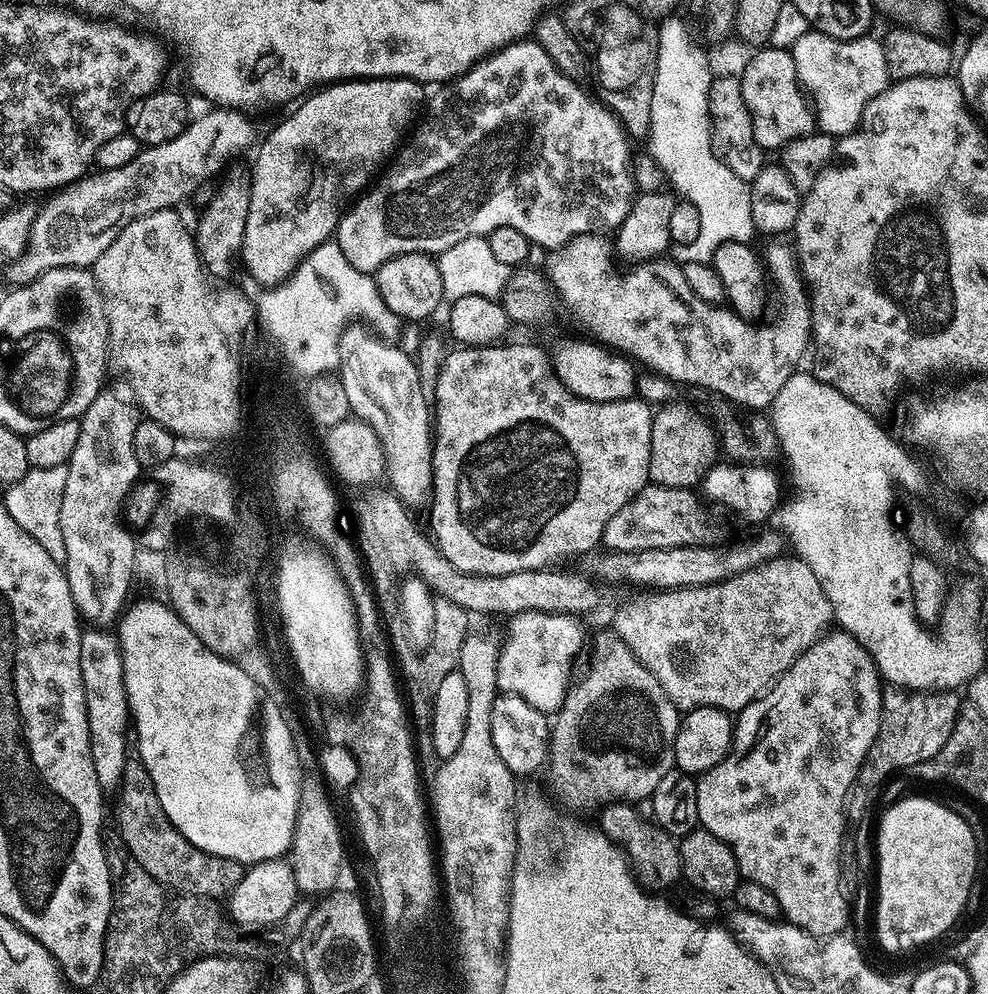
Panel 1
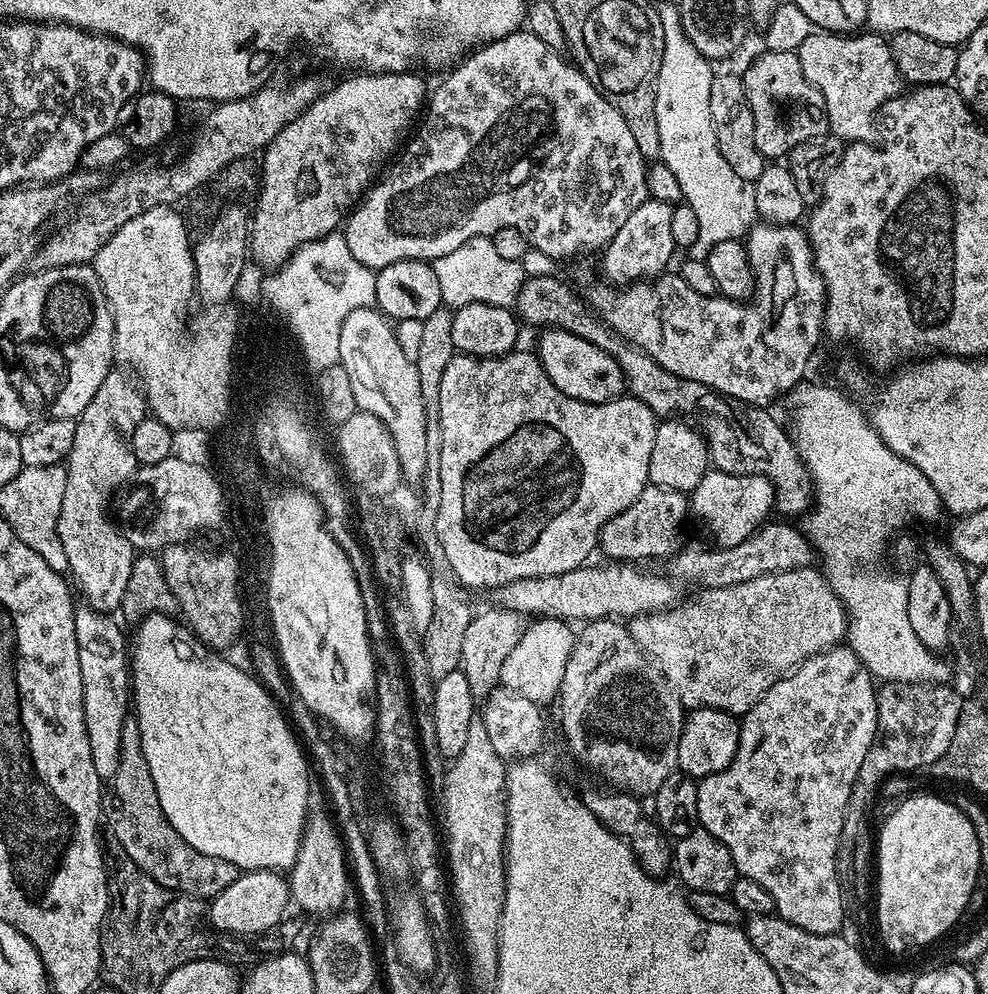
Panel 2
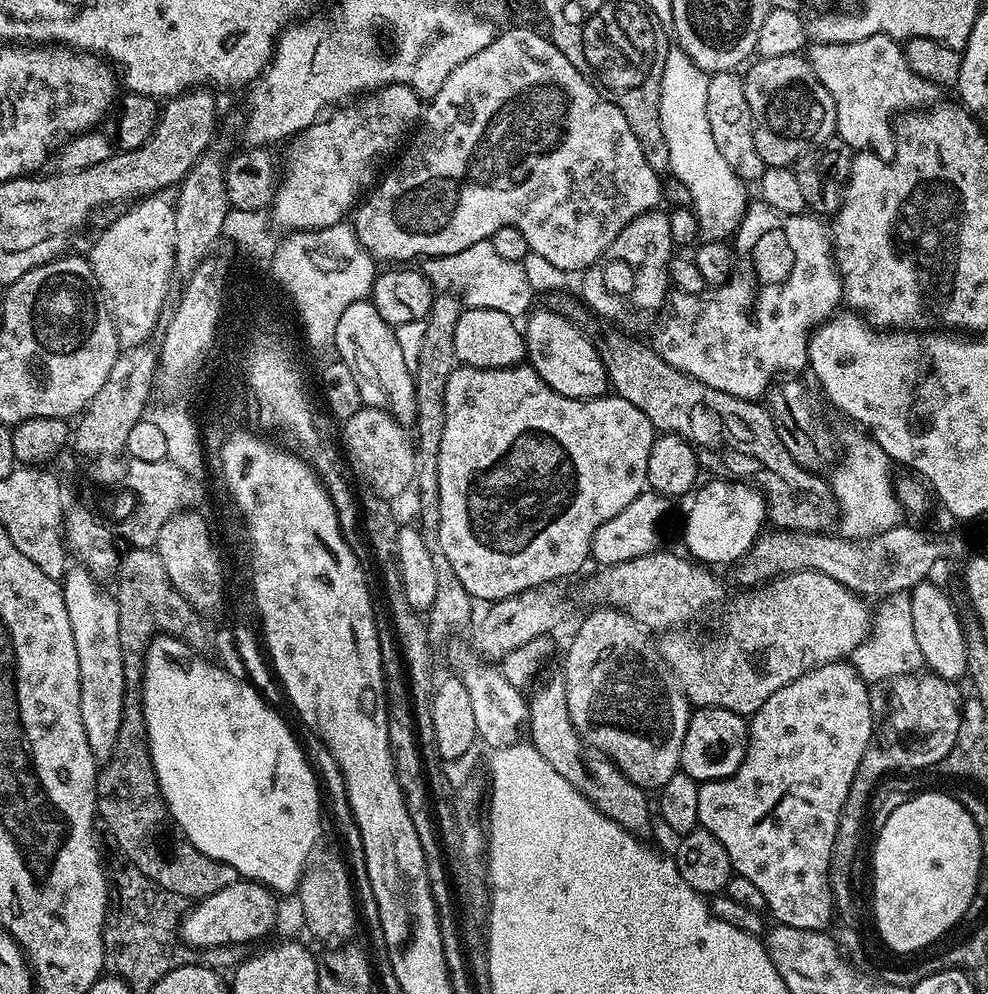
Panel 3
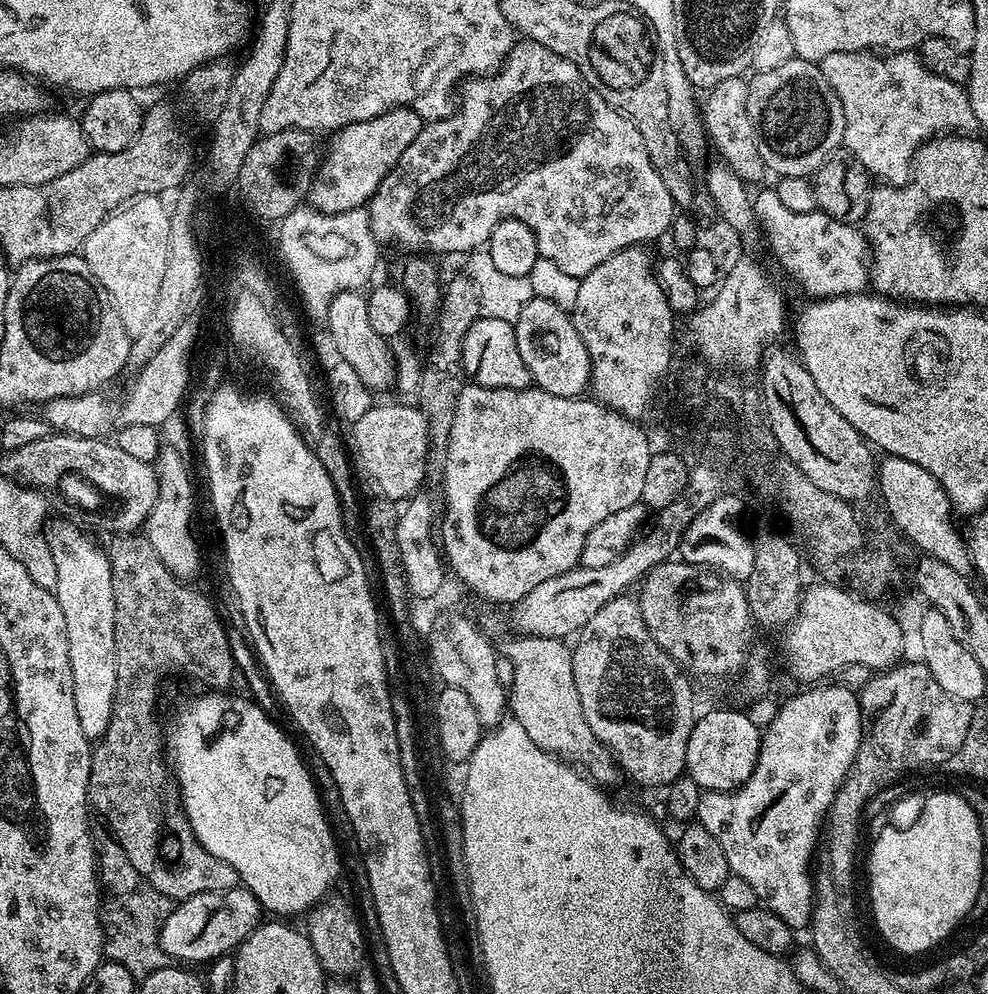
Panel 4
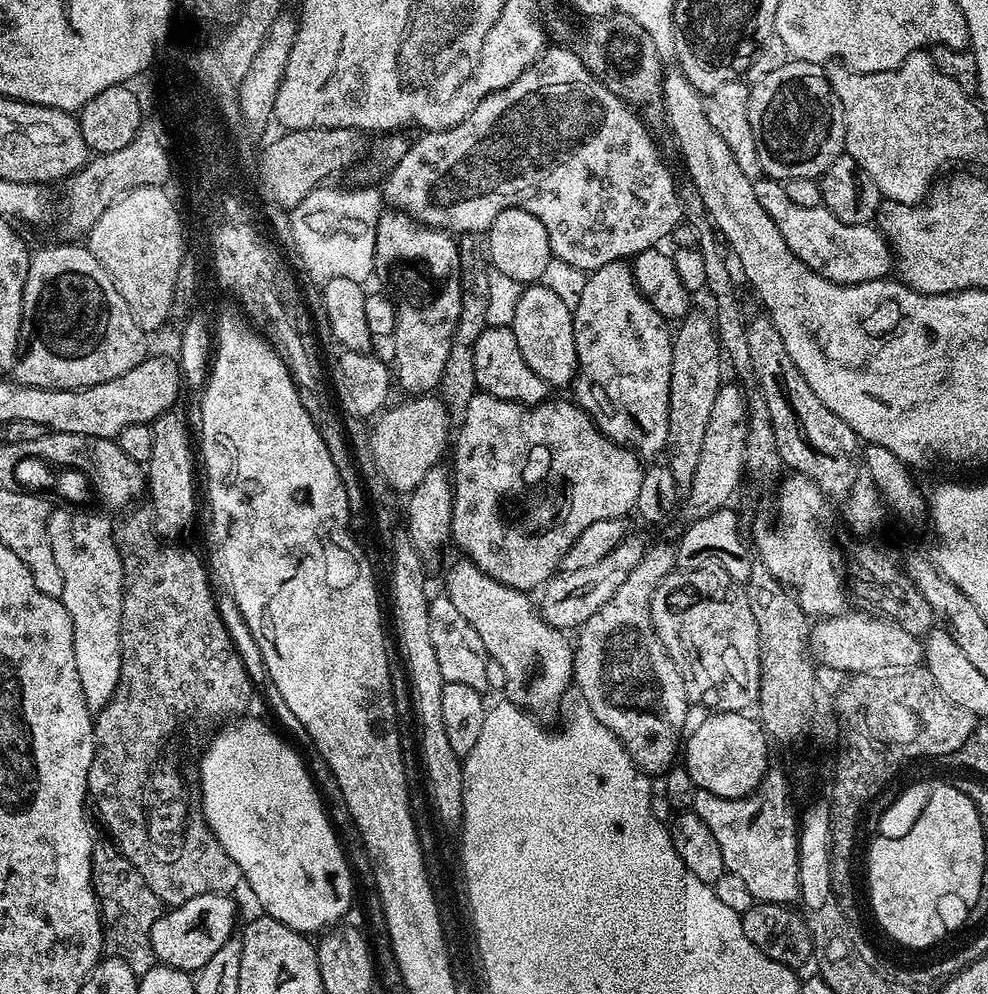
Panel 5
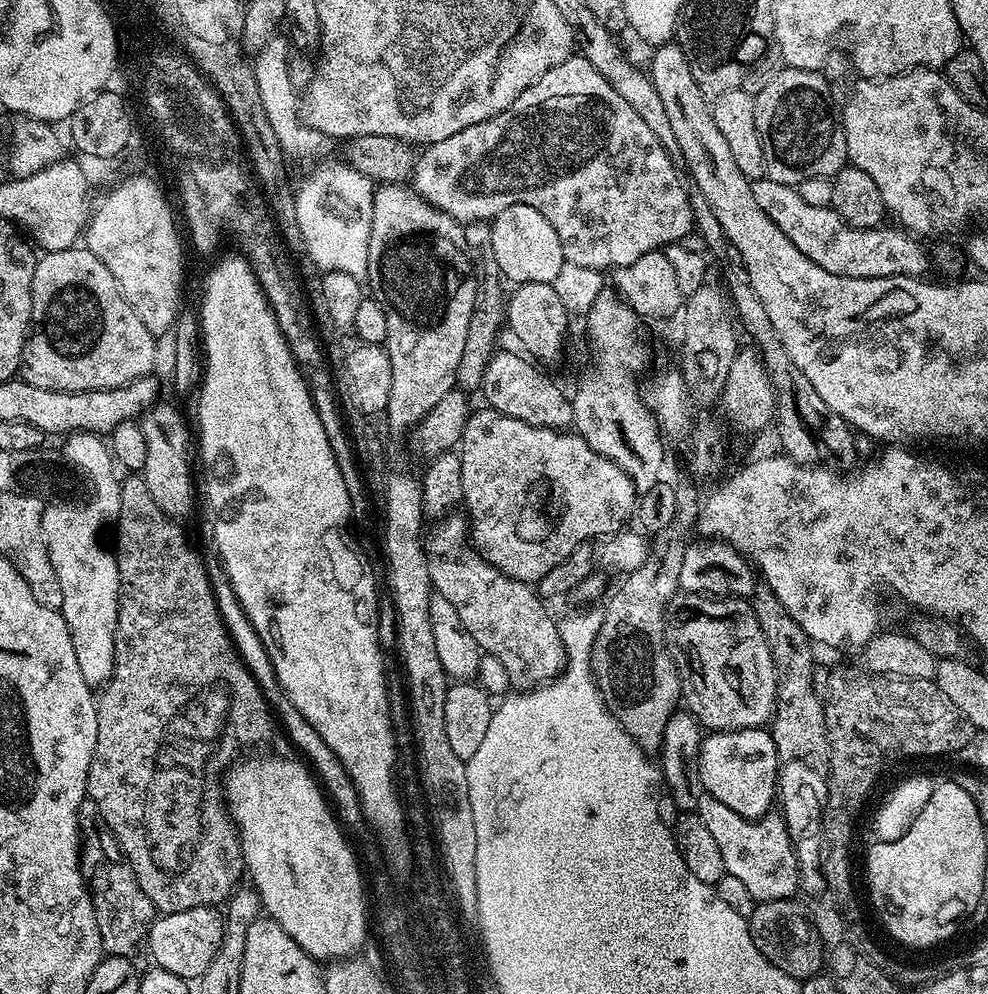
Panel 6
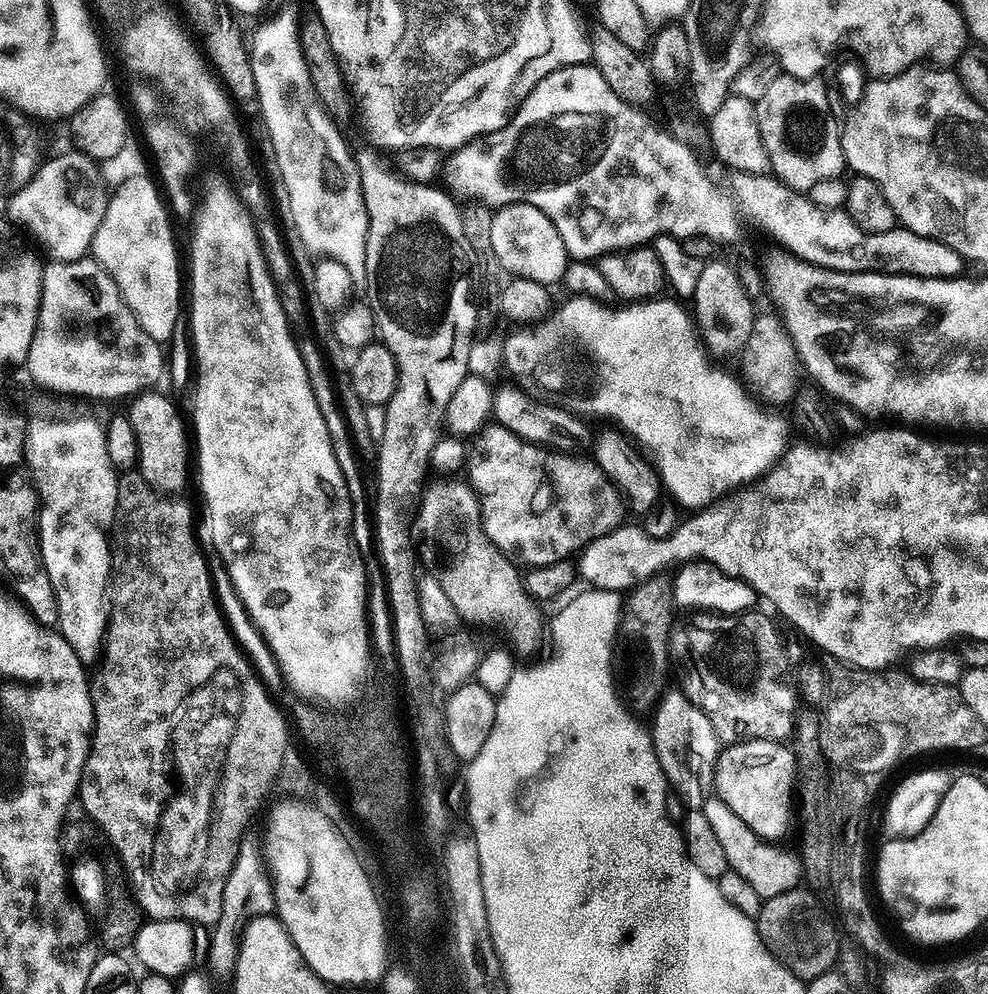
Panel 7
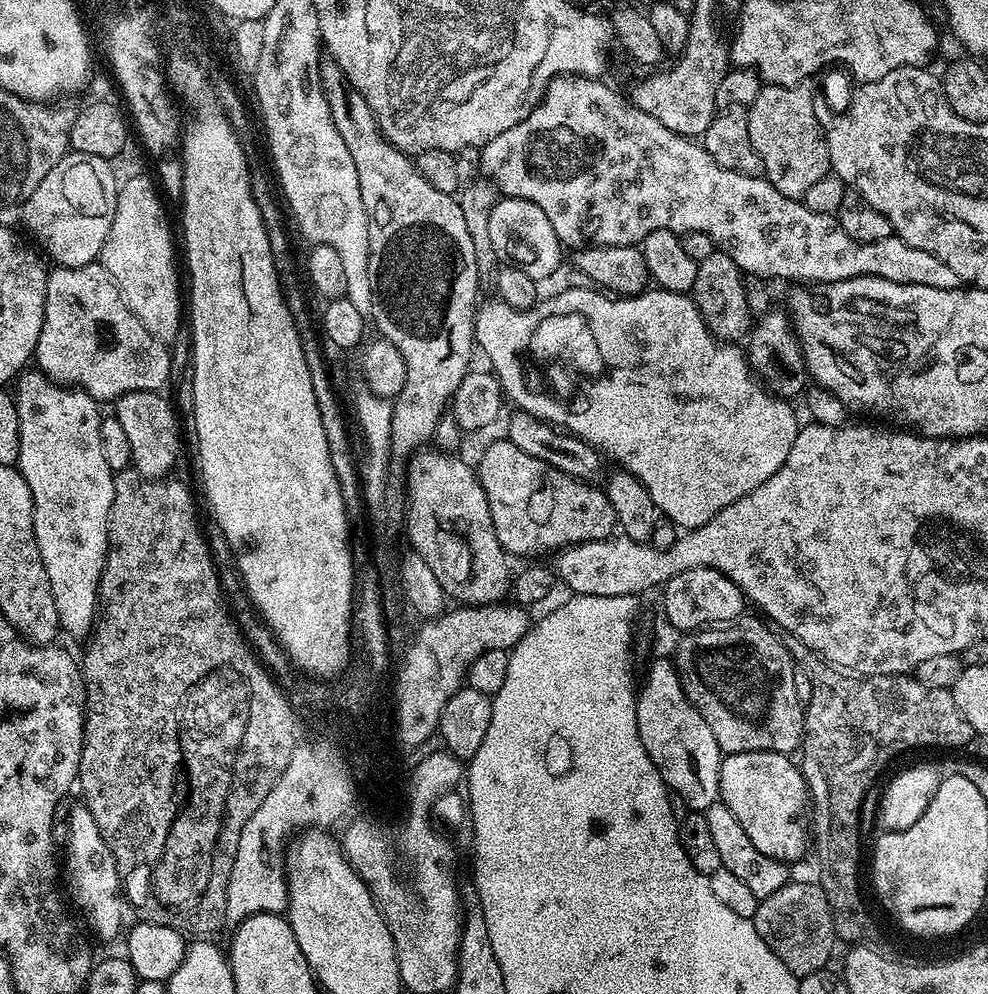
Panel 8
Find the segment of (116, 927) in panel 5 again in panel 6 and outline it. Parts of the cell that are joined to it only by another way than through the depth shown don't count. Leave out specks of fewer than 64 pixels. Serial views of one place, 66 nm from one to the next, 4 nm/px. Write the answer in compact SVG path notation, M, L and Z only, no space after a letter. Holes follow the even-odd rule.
M85 829L81 839L81 849L85 861L93 868L90 872L90 891L92 905L94 906L95 920L98 922L99 936L105 955L114 957L135 957L139 946L145 943L148 931L156 919L158 911L144 890L140 888L137 878L129 865L122 860L112 862L106 860L103 852L94 842L98 841L100 834L96 830Z

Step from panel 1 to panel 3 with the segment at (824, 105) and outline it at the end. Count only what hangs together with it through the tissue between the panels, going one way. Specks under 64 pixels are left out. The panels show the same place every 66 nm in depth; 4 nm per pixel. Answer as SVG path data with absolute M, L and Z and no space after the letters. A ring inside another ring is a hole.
M882 33L858 42L813 43L811 47L812 53L807 53L806 59L818 82L822 82L822 86L830 90L830 98L834 98L836 136L853 150L873 152L875 156L891 161L896 154L892 116L927 109L941 99L941 89L914 74L910 62L906 62L903 47Z

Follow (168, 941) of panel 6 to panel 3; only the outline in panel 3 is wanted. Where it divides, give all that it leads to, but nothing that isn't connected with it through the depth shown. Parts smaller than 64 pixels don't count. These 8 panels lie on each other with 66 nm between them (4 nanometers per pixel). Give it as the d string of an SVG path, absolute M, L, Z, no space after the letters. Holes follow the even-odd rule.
M237 878L226 890L210 894L193 903L180 922L179 937L193 950L199 948L224 948L227 944L248 944L260 940L276 920L276 900L271 888L254 880Z

